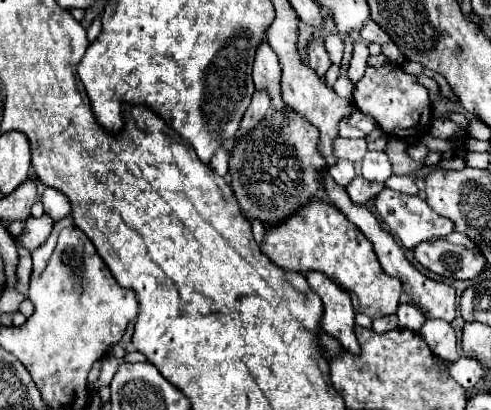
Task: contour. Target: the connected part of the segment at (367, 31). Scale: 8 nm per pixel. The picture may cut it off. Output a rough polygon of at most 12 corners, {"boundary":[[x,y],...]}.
{"boundary":[[367,21],[361,41],[383,45],[387,33],[375,21]]}

